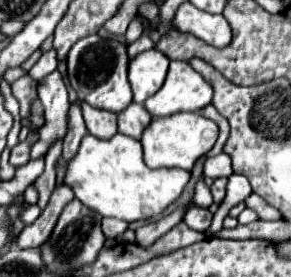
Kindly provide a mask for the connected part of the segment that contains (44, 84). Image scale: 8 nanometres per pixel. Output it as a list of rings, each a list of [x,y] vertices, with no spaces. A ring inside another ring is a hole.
[[[60,71],[46,75],[38,83],[38,97],[44,107],[45,124],[38,129],[38,141],[30,149],[30,159],[35,160],[40,155],[46,155],[52,141],[66,135],[68,125],[68,91]]]

